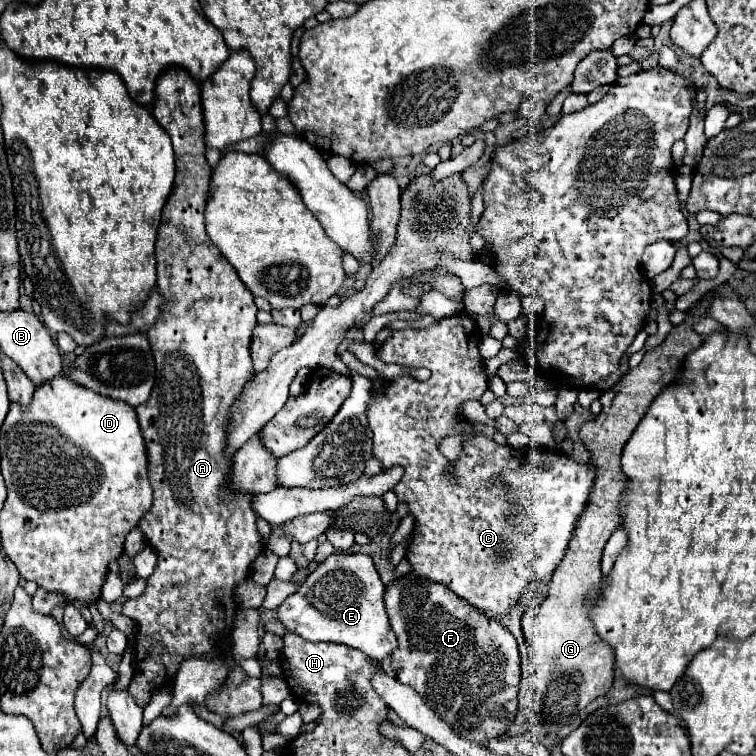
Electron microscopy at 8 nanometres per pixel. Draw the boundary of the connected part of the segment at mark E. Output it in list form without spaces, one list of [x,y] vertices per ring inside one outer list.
[[[336,550],[308,576],[308,580],[278,606],[278,620],[310,642],[338,642],[358,648],[374,660],[384,660],[396,650],[396,636],[384,608],[384,584],[366,554]]]

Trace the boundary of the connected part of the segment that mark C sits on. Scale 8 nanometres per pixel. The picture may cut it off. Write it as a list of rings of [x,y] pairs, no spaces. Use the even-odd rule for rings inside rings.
[[[466,314],[436,320],[436,324],[424,330],[396,330],[394,336],[382,344],[378,356],[384,362],[396,362],[408,368],[424,366],[432,370],[432,376],[424,382],[414,378],[392,380],[390,386],[382,388],[370,402],[368,420],[374,432],[374,456],[382,462],[382,468],[390,468],[394,464],[404,468],[404,476],[394,486],[394,492],[400,502],[408,502],[408,510],[416,516],[414,538],[406,552],[412,570],[432,582],[450,586],[460,598],[468,600],[488,618],[502,620],[510,606],[514,606],[520,594],[528,588],[536,560],[544,558],[546,582],[560,564],[576,520],[586,506],[586,498],[594,482],[594,468],[588,464],[576,464],[566,454],[552,454],[540,446],[530,448],[530,452],[500,446],[492,438],[480,434],[468,438],[458,460],[450,462],[440,454],[438,442],[442,438],[460,430],[470,430],[472,426],[462,422],[466,418],[458,406],[464,400],[480,400],[488,390],[488,378],[482,372],[482,356],[478,352],[480,336],[482,332],[478,324]],[[448,466],[456,478],[454,482],[446,480]]]

